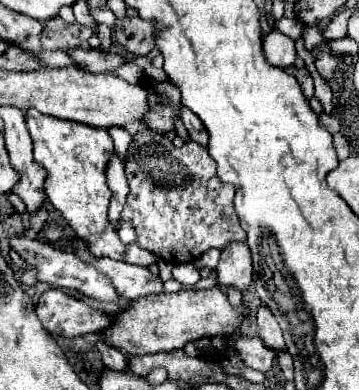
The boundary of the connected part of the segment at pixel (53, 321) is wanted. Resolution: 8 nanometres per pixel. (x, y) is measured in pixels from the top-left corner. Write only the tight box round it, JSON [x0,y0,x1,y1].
[35,289,113,337]

